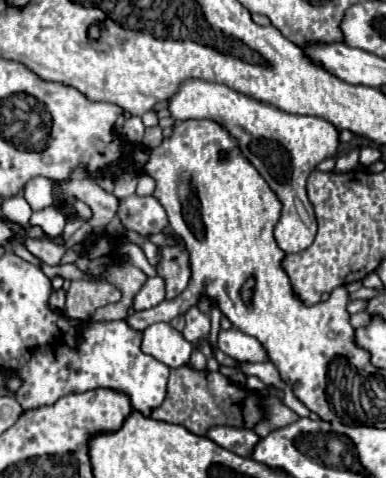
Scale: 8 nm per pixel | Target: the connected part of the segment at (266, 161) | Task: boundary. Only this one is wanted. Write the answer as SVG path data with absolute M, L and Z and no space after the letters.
M189 78L179 84L177 92L169 98L169 114L175 120L213 120L237 140L241 154L257 168L283 206L279 222L273 230L275 242L283 252L301 252L313 242L313 236L317 234L317 222L305 192L305 180L321 160L335 156L339 132L333 128L333 124L317 116L297 116L283 112L271 104L231 90L225 84L205 82L199 78Z

